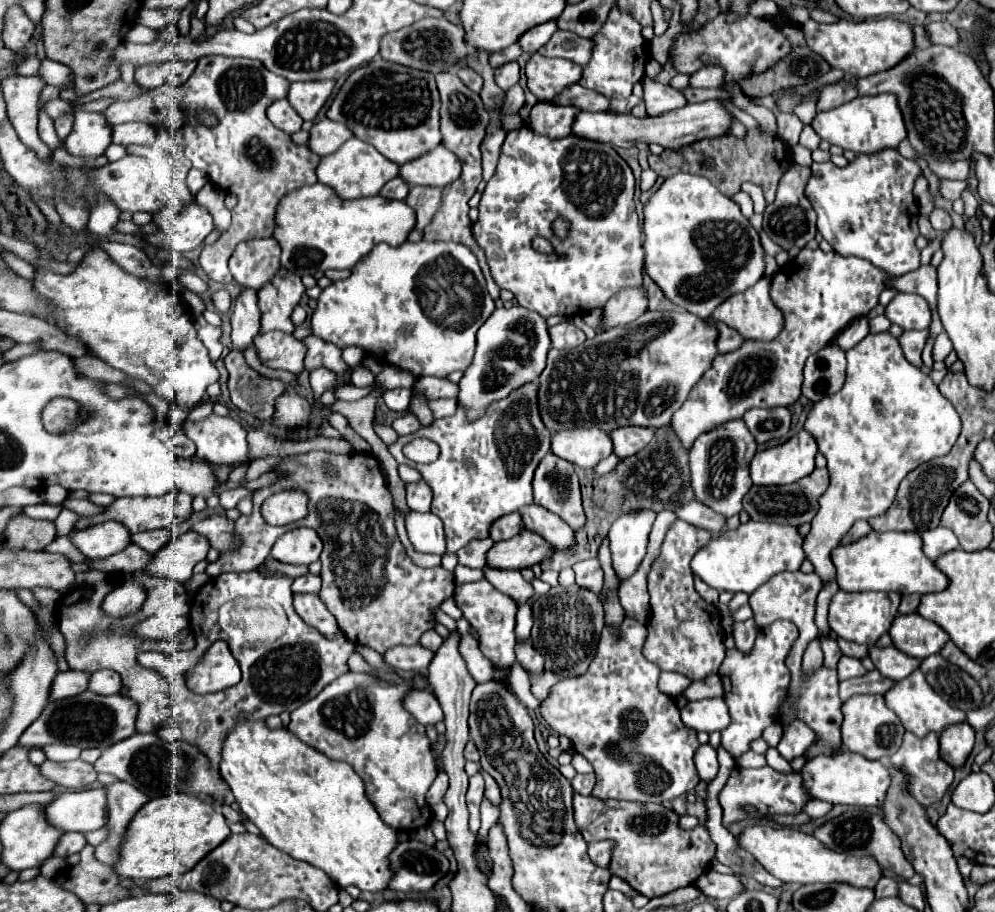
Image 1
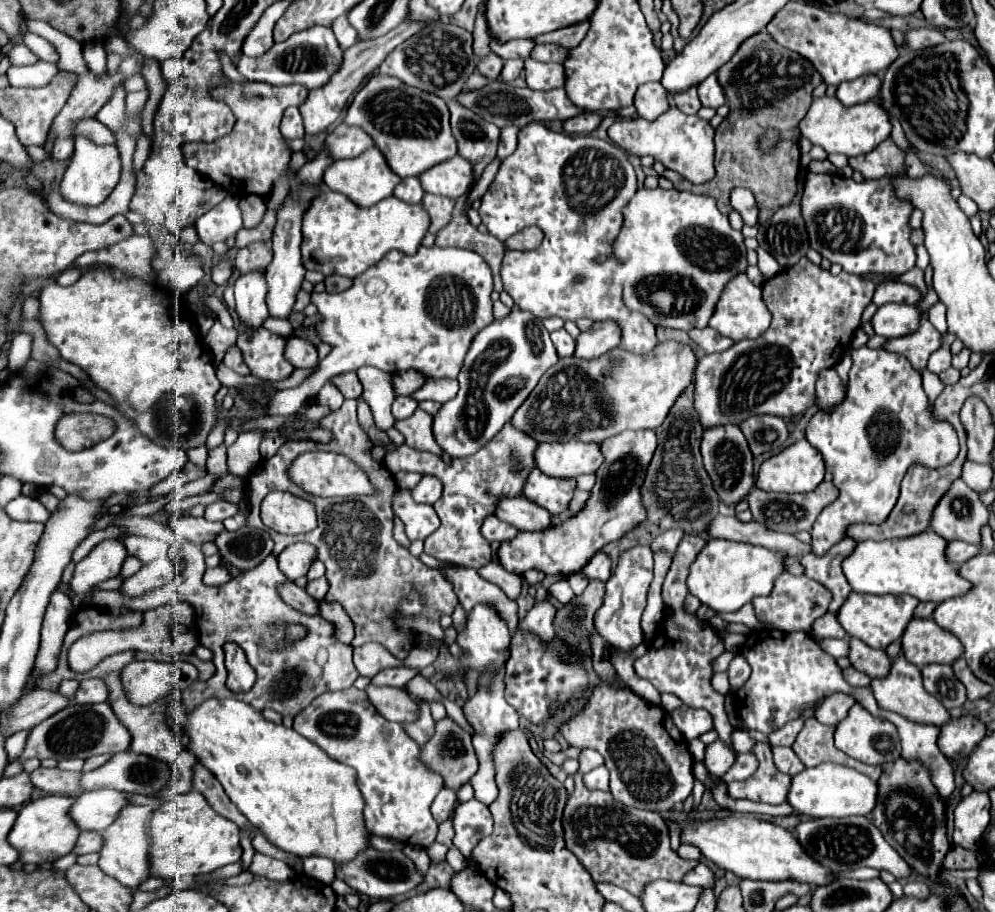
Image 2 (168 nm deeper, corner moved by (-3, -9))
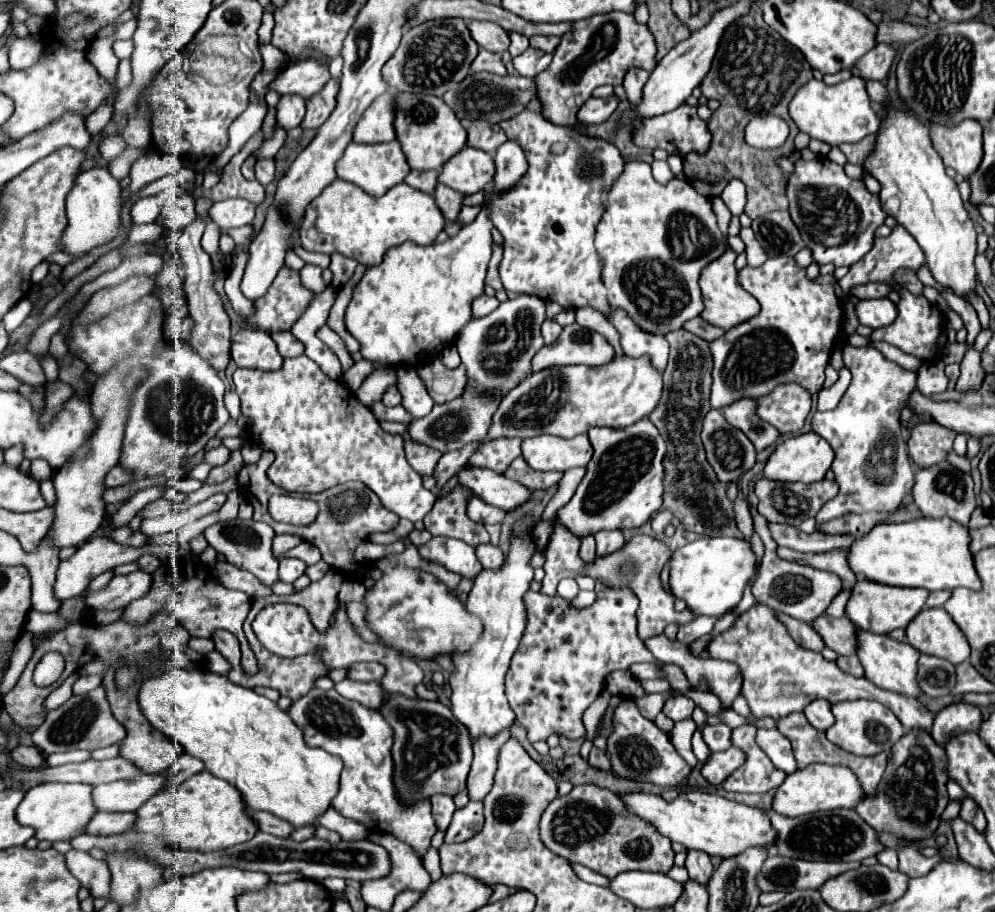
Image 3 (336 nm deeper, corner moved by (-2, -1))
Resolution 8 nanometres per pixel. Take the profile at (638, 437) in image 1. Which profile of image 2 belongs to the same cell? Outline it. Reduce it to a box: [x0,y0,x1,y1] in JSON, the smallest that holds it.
[498,431,656,575]

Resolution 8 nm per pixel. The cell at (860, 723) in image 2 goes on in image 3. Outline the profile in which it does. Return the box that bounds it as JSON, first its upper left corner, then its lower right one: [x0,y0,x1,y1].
[827,701,905,755]

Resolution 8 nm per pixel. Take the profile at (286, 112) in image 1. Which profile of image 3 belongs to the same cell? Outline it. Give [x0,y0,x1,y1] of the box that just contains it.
[277,95,305,129]

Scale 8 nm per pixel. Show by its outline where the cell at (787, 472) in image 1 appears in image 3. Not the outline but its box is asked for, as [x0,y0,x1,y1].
[763,431,833,483]

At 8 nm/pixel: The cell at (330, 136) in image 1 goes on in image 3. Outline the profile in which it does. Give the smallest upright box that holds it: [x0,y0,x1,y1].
[355,91,393,143]

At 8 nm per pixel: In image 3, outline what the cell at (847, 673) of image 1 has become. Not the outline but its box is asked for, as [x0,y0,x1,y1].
[837,655,863,677]

